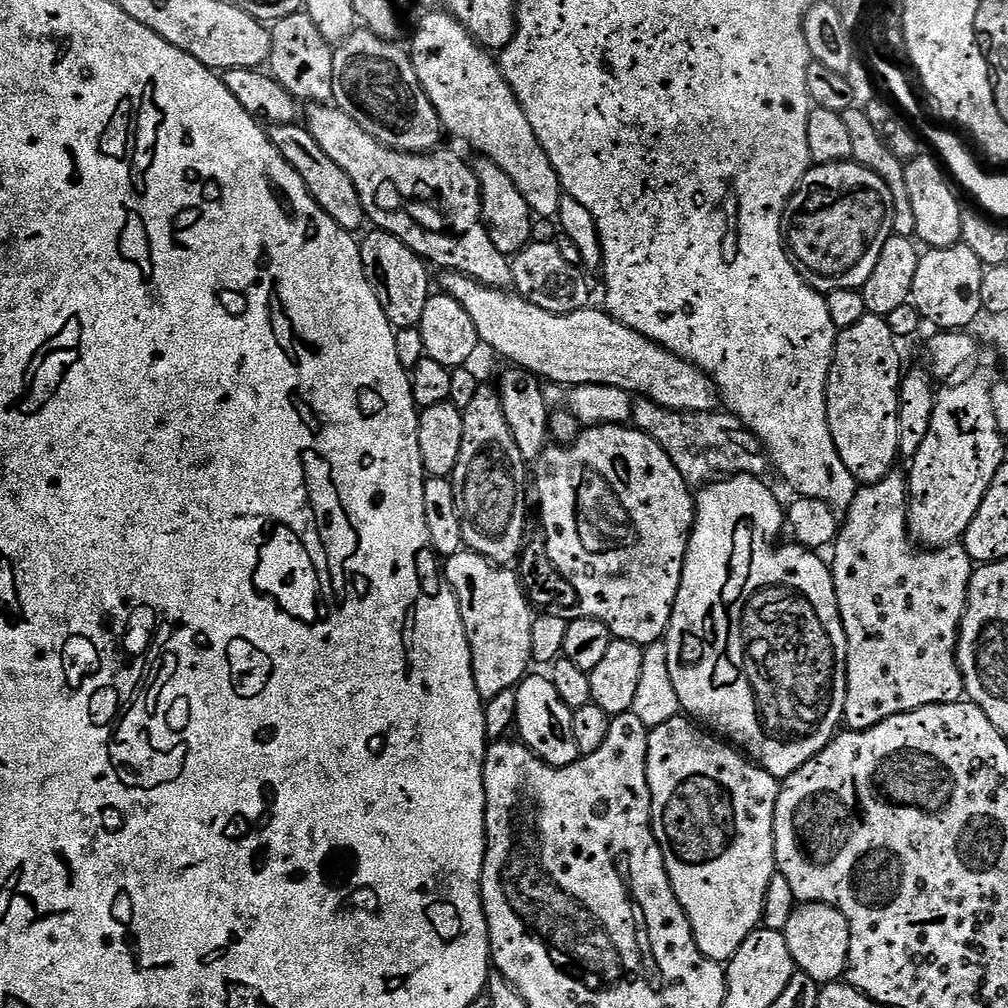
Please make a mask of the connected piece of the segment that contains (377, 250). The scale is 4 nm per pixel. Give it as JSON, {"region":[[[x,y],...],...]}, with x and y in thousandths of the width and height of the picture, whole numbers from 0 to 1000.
{"region":[[[369,228],[362,238],[356,239],[356,244],[361,275],[367,280],[390,326],[414,324],[419,315],[419,308],[423,308],[423,300],[427,293],[427,287],[425,287],[427,266],[421,255],[407,248],[403,240],[391,236],[391,232],[376,228]]]}

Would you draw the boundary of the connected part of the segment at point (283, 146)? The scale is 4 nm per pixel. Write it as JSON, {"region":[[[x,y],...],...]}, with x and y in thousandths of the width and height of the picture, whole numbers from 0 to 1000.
{"region":[[[297,122],[271,123],[265,128],[265,133],[276,153],[280,153],[280,157],[284,157],[288,165],[292,165],[296,177],[304,181],[315,205],[323,212],[327,212],[327,216],[331,216],[331,220],[335,220],[337,226],[342,226],[350,232],[356,231],[356,226],[363,222],[359,196],[355,196],[355,188],[351,188],[351,181],[343,173],[343,169],[339,169],[335,161],[330,161],[323,154],[323,149],[315,145],[313,138],[306,132],[305,126]]]}

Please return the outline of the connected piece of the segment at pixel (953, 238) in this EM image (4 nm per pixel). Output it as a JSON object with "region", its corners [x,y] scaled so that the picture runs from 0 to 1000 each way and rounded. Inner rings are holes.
{"region":[[[910,153],[906,159],[900,160],[897,164],[899,192],[903,192],[903,208],[907,208],[909,221],[908,237],[921,246],[941,246],[953,241],[956,210],[954,205],[952,206],[951,196],[948,195],[949,188],[938,174],[934,160],[928,154],[917,154]]]}

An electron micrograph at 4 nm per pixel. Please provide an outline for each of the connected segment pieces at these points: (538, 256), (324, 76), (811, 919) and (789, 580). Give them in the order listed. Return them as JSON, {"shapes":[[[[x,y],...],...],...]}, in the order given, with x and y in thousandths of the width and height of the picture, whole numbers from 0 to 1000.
{"shapes":[[[[525,241],[508,261],[508,281],[513,293],[546,311],[569,311],[584,305],[585,288],[576,271],[572,263],[562,260],[551,241]]],[[[297,12],[273,21],[268,28],[268,73],[295,100],[304,103],[326,102],[330,95],[330,49],[314,32],[306,13]]],[[[795,896],[788,907],[784,907],[784,915],[780,915],[777,927],[791,961],[808,970],[811,976],[828,976],[840,965],[843,919],[829,901],[822,897]]],[[[723,472],[693,485],[689,493],[690,521],[683,535],[683,545],[677,562],[677,577],[673,593],[667,602],[661,638],[665,677],[669,677],[669,686],[673,688],[676,703],[695,719],[709,724],[731,743],[737,744],[766,770],[777,772],[800,760],[800,756],[809,752],[825,735],[825,731],[834,725],[841,680],[841,642],[829,596],[824,563],[818,557],[816,560],[809,547],[795,543],[790,538],[770,544],[770,535],[773,534],[774,527],[780,524],[780,504],[778,500],[774,501],[773,494],[757,480],[758,478],[753,472]]]]}

